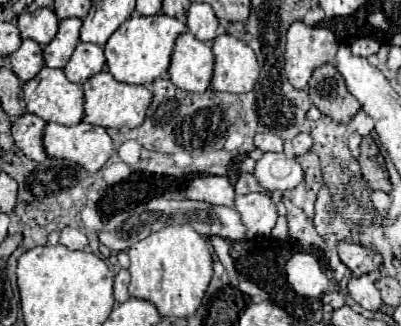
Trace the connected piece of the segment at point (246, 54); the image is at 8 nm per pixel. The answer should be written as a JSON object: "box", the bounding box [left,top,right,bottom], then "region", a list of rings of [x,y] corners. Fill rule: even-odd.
{"box":[210,34,260,94],"region":[[[220,34],[214,40],[212,52],[214,52],[214,74],[210,82],[212,90],[242,94],[254,88],[260,74],[260,66],[248,44],[230,34]]]}

